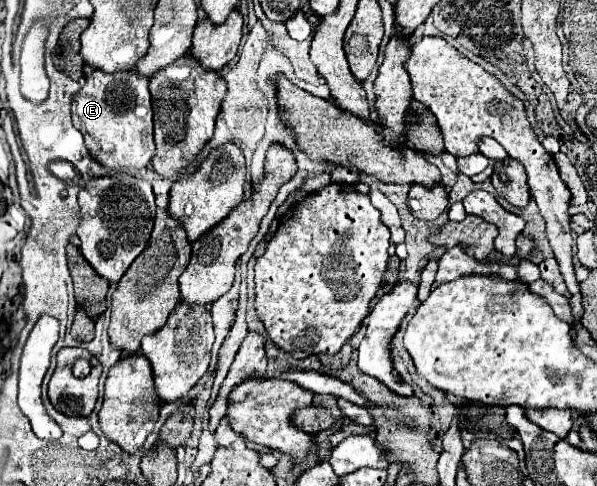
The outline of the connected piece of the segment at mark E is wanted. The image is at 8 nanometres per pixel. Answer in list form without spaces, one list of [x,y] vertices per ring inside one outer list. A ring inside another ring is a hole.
[[[92,70],[84,76],[82,88],[72,98],[72,124],[84,134],[86,148],[90,154],[110,170],[142,170],[150,164],[154,156],[154,122],[152,122],[152,102],[148,90],[148,76],[138,76],[132,72],[98,72]]]

